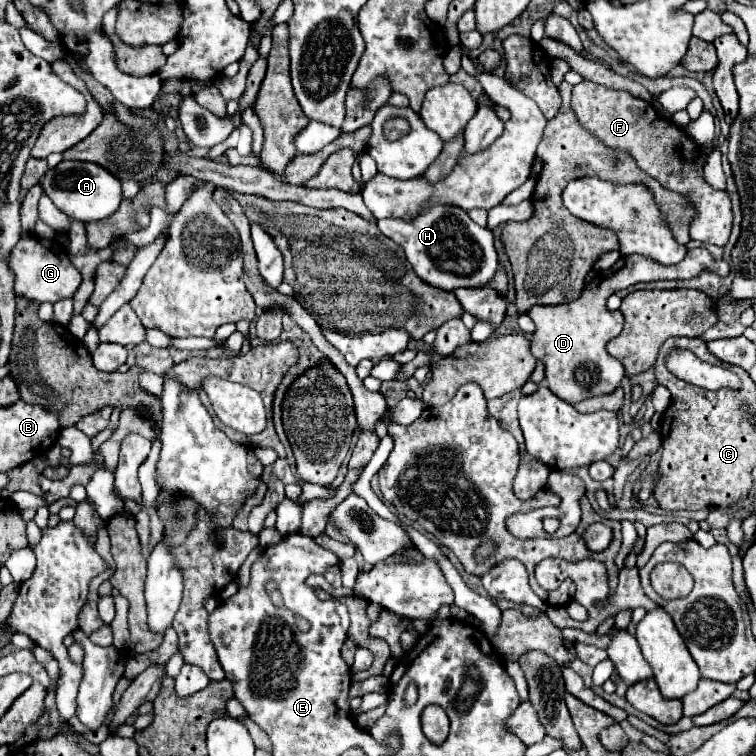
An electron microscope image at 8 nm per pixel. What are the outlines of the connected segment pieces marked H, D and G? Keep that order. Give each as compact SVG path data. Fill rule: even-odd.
M430 204L414 220L378 220L378 230L400 244L416 274L436 288L476 288L486 284L498 270L492 232L480 228L466 210L454 208L454 204Z
M702 246L688 250L686 258L672 266L662 266L644 256L622 256L616 262L616 268L610 268L610 272L598 272L592 278L590 286L582 290L578 300L556 304L556 306L536 304L534 308L530 308L528 316L536 324L536 332L532 336L530 348L532 348L532 354L546 366L548 388L558 398L570 404L578 404L586 398L614 392L624 378L624 368L622 368L622 362L618 362L606 352L606 344L622 332L624 318L620 312L612 312L606 308L606 298L612 292L628 288L638 282L692 279L704 268L710 268L720 276L726 276L730 272L728 262L716 262L710 256L710 252Z
M38 236L20 240L10 254L10 268L16 274L16 294L22 294L36 302L58 302L62 298L70 298L80 282L80 272L72 266L66 248L58 240L44 240Z

